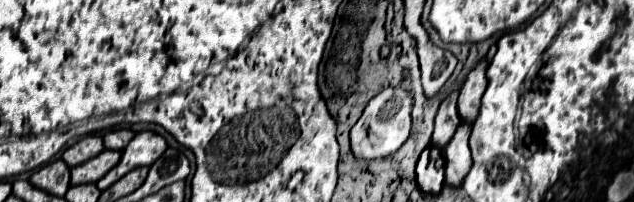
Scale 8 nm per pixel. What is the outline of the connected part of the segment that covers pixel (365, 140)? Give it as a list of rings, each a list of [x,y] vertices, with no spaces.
[[[389,87],[377,93],[369,105],[365,107],[359,121],[353,125],[351,137],[351,151],[357,159],[379,159],[395,153],[409,137],[411,129],[411,97],[401,87]]]

